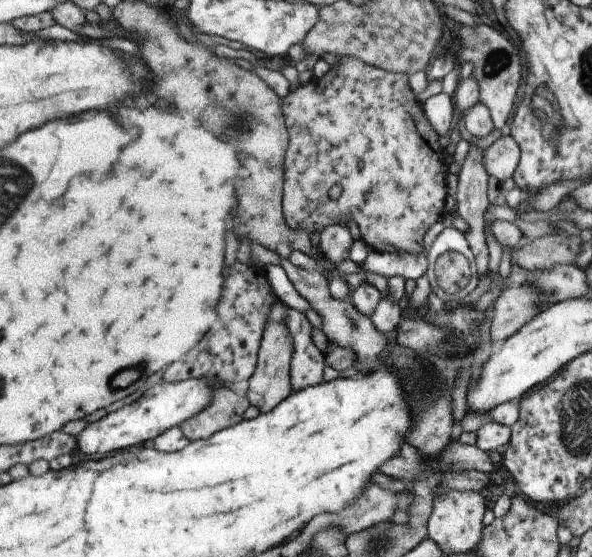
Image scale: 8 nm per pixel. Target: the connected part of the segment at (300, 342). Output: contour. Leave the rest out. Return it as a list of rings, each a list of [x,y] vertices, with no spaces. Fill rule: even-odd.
[[[291,309],[287,321],[289,321],[289,329],[297,343],[297,351],[293,357],[295,391],[305,391],[307,387],[317,387],[325,383],[323,373],[325,373],[325,367],[329,367],[327,355],[325,351],[321,351],[321,347],[313,339],[315,329],[309,325],[307,315]]]

